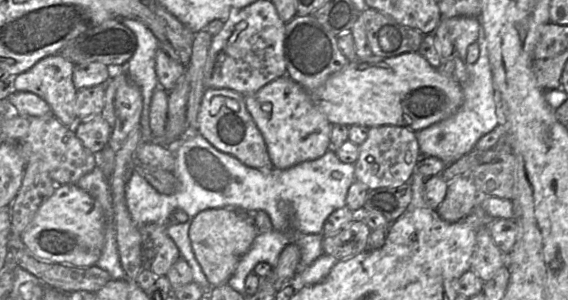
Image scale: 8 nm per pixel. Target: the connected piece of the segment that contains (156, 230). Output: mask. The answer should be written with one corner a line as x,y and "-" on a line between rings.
149,223
140,227
143,269
147,269
157,275
167,275
171,266
181,258
180,251
175,242
166,232
166,227

